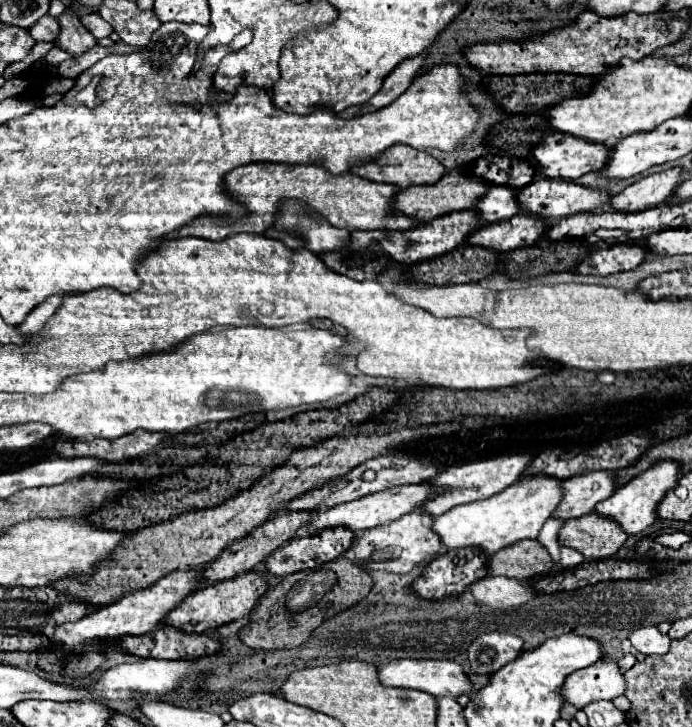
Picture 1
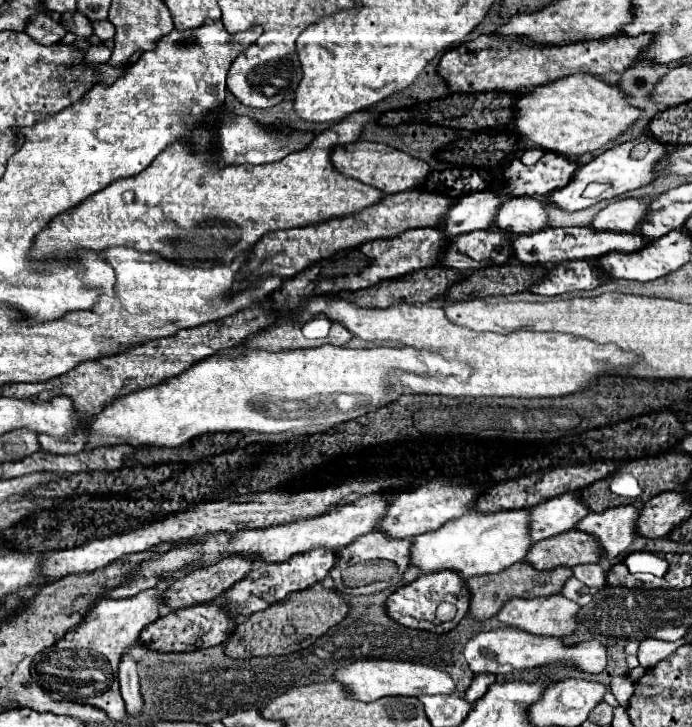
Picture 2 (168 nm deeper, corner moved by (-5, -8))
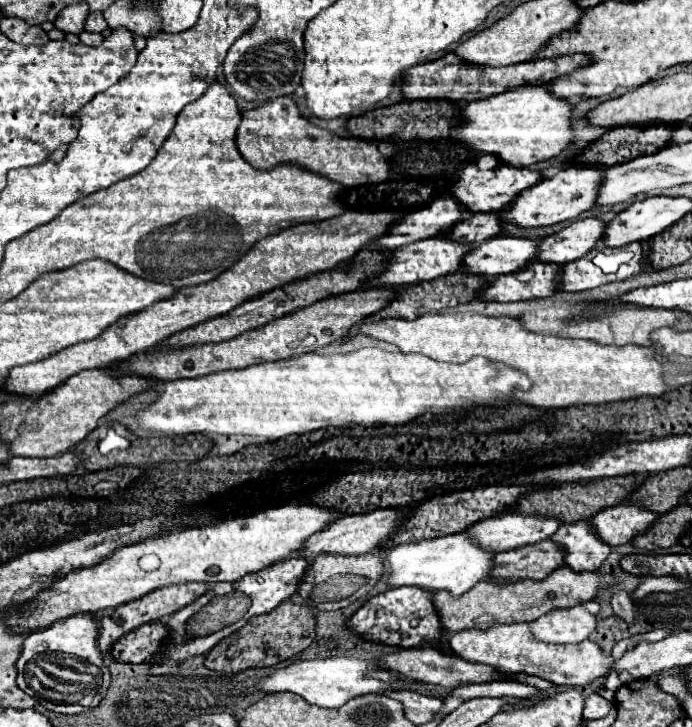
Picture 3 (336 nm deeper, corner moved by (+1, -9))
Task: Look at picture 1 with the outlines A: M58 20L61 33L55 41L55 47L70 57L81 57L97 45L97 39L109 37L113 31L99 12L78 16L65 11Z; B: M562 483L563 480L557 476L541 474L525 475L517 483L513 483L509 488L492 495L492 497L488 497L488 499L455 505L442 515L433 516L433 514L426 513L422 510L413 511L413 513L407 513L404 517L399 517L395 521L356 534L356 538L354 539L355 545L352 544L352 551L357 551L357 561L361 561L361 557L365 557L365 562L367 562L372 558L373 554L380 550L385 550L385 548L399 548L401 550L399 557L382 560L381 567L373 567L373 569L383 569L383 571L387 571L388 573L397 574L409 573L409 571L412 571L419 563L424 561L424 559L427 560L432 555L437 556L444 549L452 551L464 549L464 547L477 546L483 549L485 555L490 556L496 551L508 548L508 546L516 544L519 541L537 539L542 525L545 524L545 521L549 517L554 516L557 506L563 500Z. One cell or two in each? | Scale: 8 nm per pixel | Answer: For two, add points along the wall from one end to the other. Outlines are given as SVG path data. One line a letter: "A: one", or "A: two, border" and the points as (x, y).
A: two, border (80, 16), (80, 23), (96, 39)
B: two, border (435, 516), (431, 527), (445, 548)

